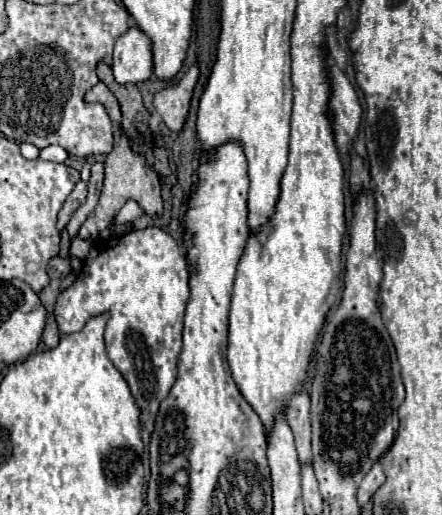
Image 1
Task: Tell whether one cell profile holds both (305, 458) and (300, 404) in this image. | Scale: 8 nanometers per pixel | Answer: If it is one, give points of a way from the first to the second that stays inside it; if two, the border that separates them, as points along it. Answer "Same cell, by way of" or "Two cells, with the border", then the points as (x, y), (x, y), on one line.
Same cell, by way of (302, 415)

